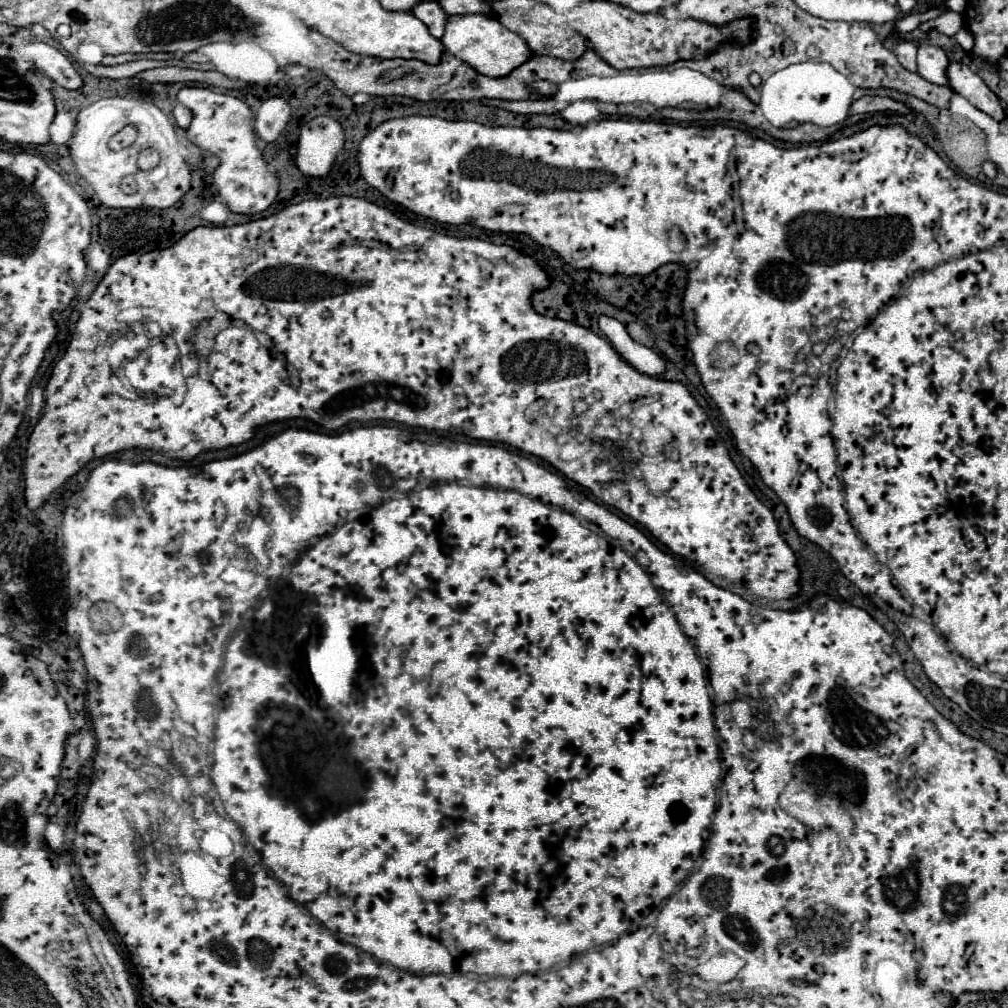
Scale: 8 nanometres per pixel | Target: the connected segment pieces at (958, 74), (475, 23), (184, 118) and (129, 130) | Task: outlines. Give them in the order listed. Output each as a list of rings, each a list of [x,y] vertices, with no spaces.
[[[949,62],[945,74],[949,78],[949,88],[955,90],[957,94],[965,96],[975,108],[991,114],[991,118],[995,118],[997,122],[1005,118],[999,98],[985,86],[985,82],[977,76],[977,72],[971,70],[969,64]]]
[[[485,14],[449,16],[441,44],[445,46],[447,52],[461,58],[469,66],[475,66],[475,70],[479,70],[481,74],[507,74],[507,70],[513,70],[515,66],[519,66],[519,62],[527,62],[527,54],[531,54],[523,38],[519,38],[515,32],[507,30],[501,22]]]
[[[177,102],[175,108],[173,108],[173,120],[175,120],[175,124],[177,124],[179,128],[187,130],[189,124],[191,124],[191,118],[193,118],[193,112],[191,112],[189,108],[185,108],[185,106],[181,106],[181,104]]]
[[[125,126],[123,130],[119,130],[119,132],[111,138],[109,146],[111,146],[111,150],[123,150],[123,148],[131,146],[135,138],[137,138],[137,130],[135,130],[135,126]]]

